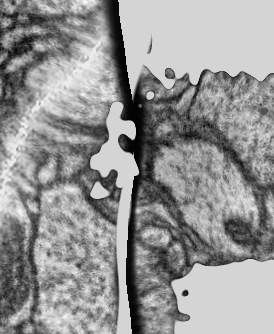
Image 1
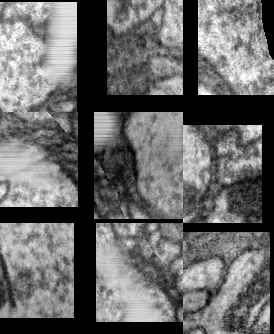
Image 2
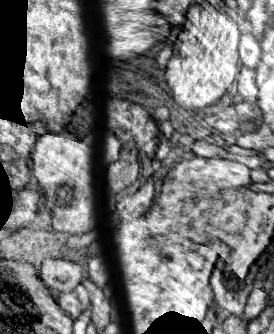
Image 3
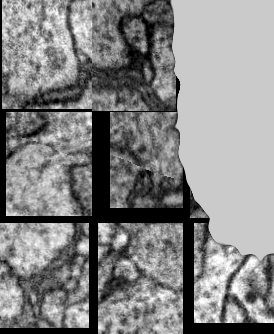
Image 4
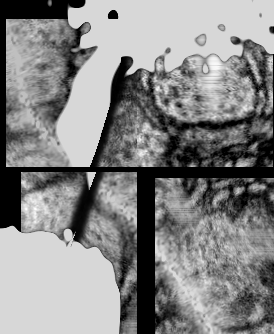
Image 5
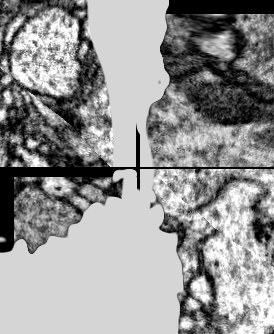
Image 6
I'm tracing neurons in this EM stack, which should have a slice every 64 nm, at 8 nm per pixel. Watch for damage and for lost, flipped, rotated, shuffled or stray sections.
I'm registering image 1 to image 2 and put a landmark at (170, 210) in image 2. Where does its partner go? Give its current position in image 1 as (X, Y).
(218, 255)

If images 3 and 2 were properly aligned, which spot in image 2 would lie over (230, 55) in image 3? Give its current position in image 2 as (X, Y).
(2, 90)

